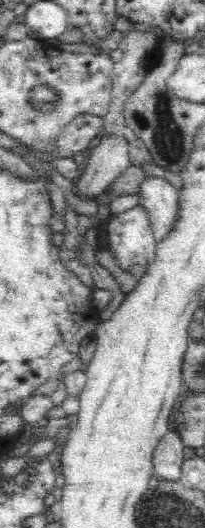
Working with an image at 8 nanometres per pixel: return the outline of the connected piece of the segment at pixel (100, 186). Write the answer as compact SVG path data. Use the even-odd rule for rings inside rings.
M102 137L89 154L85 172L77 179L76 196L85 202L97 201L129 166L127 141L123 137Z

